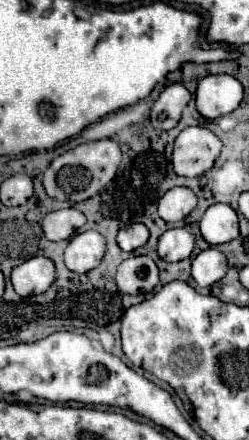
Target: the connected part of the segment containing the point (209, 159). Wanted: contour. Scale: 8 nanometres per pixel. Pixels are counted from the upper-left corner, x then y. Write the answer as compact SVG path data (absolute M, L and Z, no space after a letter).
M200 126L184 128L174 140L172 166L178 176L196 178L210 170L220 154L222 142L214 132Z

